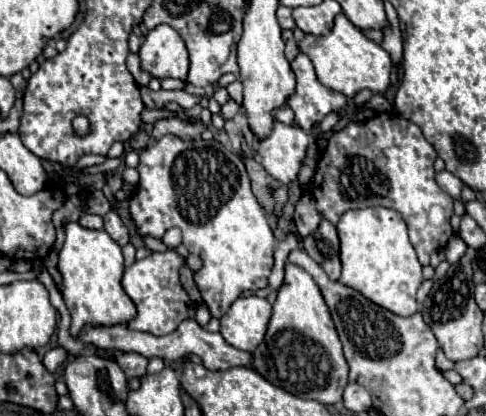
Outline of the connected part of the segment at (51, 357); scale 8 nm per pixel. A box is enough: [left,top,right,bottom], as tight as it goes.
[43,347,69,371]

